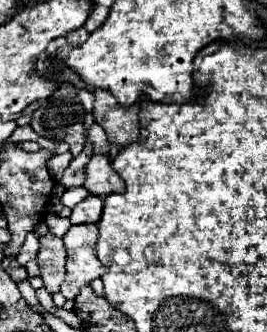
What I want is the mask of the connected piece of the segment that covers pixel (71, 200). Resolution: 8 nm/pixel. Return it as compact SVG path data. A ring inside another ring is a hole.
M81 186L81 188L69 188L69 190L65 190L65 194L61 196L61 202L63 202L63 206L67 206L67 208L73 208L75 204L79 204L81 200L85 200L89 196L89 192Z

